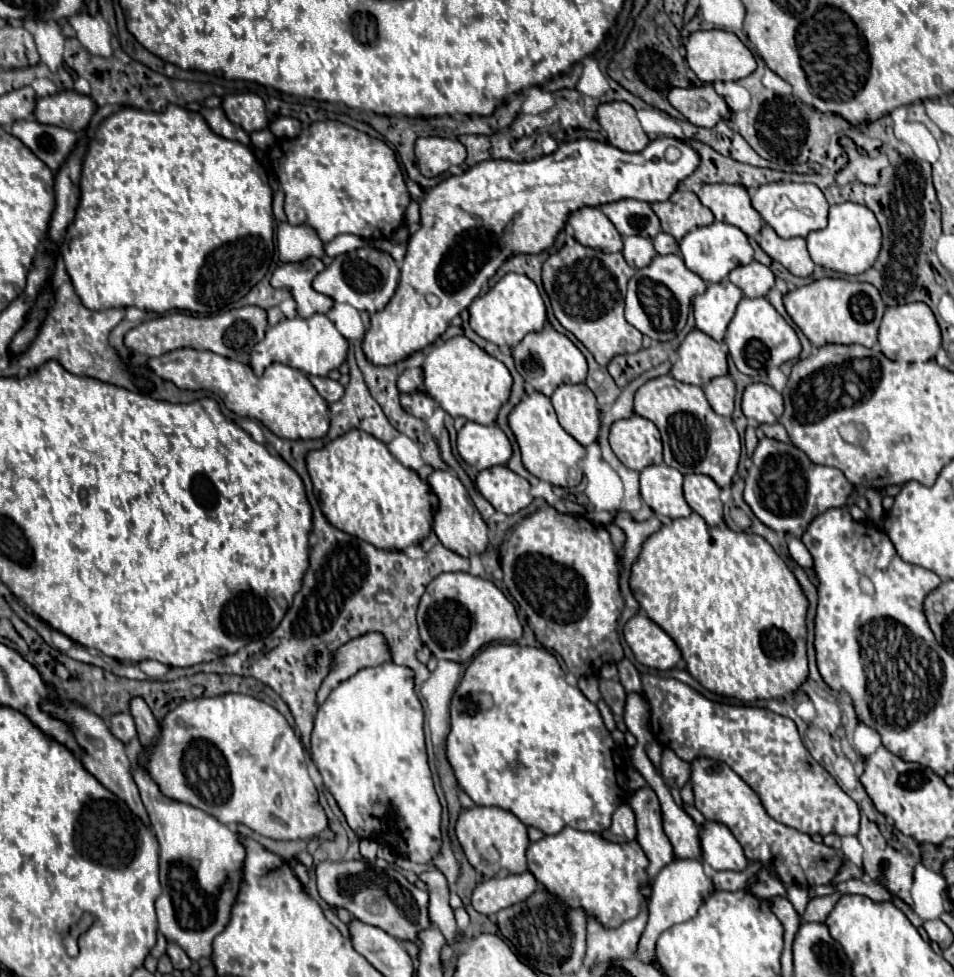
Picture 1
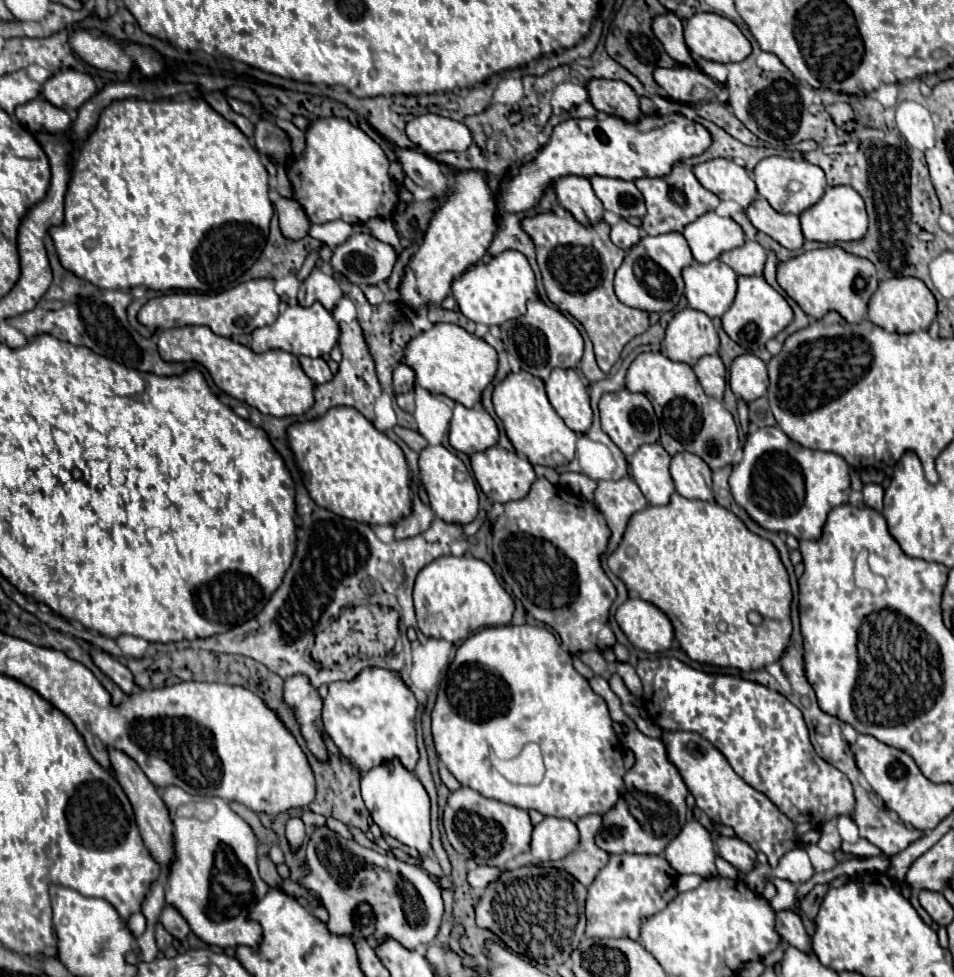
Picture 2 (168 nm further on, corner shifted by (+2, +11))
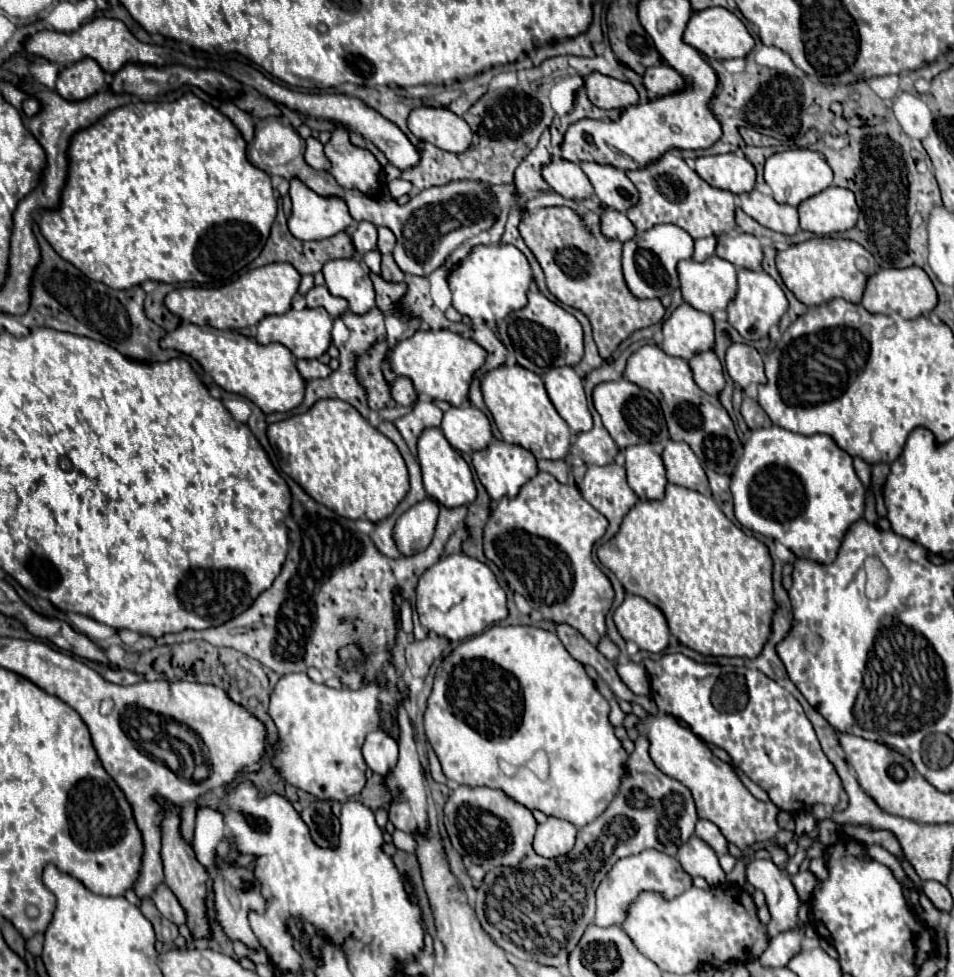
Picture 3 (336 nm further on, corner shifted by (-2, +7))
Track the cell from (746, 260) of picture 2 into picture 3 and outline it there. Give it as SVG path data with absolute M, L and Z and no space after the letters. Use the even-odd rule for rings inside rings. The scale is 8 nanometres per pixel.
M734 233L734 235L718 235L716 237L716 255L730 261L736 267L762 269L762 245L750 233Z

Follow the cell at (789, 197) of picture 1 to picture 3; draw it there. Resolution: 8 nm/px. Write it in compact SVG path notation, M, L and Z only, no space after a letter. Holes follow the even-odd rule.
M790 149L790 151L782 151L782 153L774 153L772 157L766 159L766 167L764 167L764 179L772 189L772 197L778 203L790 203L790 205L798 205L804 199L820 193L822 189L832 185L832 169L826 163L826 159L822 157L822 153L812 151L812 149Z

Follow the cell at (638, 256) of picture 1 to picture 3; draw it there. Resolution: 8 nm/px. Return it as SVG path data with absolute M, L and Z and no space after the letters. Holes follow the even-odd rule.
M602 205L602 209L600 209L598 215L600 215L602 235L608 237L608 239L624 243L624 241L632 239L632 235L636 233L636 229L630 223L630 219L624 213L620 213L616 209L610 209L608 205Z

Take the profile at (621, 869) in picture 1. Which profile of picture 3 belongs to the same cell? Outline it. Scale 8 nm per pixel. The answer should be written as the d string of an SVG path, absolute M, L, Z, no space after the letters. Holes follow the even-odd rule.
M548 817L546 823L538 825L534 835L534 851L542 857L566 855L574 847L576 827L564 819Z

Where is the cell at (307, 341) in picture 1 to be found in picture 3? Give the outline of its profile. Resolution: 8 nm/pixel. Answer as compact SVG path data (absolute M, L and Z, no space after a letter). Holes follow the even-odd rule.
M306 307L300 311L290 309L282 315L268 315L256 325L256 341L262 345L282 343L296 359L318 359L332 343L332 317L324 311L324 307Z

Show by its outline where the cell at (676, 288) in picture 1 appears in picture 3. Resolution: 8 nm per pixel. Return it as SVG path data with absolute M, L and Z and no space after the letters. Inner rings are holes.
M656 225L648 231L636 233L622 245L622 269L628 289L640 299L670 295L674 287L678 287L676 265L682 259L690 259L692 251L694 239L686 231L680 231L680 227L676 225Z

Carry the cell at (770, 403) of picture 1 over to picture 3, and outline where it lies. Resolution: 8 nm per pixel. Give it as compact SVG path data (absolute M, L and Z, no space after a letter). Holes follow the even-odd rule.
M732 343L726 349L726 371L742 389L766 383L762 355L746 343Z

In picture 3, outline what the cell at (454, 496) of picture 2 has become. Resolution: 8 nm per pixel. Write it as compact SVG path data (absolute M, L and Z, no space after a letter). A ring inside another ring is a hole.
M440 427L424 429L418 437L418 463L422 467L424 477L424 489L426 493L436 499L444 507L458 507L468 505L476 499L476 487L472 479L472 471L468 463L462 459L462 455L446 441Z

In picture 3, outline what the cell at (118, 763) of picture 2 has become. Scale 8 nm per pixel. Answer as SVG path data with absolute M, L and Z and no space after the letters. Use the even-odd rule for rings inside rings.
M168 807L168 815L162 823L162 863L164 863L164 883L172 889L172 893L176 895L176 899L180 901L180 905L186 911L186 925L192 933L192 937L196 939L208 939L212 935L210 925L208 925L208 917L206 917L206 895L208 895L208 881L210 881L210 873L208 869L196 859L194 849L184 843L182 835L180 835L180 819L176 815L176 809Z

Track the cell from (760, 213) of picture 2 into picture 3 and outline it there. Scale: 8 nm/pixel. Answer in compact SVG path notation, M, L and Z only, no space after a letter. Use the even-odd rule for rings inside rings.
M758 189L736 195L736 205L752 219L756 219L760 225L772 231L794 235L800 229L796 207L788 203L778 203L770 195L760 193Z

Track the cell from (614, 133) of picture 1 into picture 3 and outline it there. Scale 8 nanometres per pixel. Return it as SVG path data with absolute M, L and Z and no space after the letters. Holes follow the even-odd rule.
M598 71L584 77L588 99L602 109L626 109L638 103L638 91L628 81L602 75Z

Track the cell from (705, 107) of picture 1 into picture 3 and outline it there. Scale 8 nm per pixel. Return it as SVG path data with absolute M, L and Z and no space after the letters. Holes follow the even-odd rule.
M658 65L646 69L646 73L642 75L642 85L660 97L682 89L686 85L686 79L680 73L676 73L672 67Z

